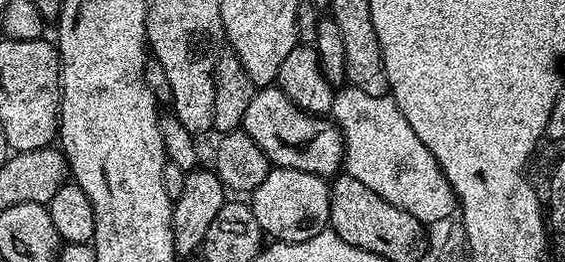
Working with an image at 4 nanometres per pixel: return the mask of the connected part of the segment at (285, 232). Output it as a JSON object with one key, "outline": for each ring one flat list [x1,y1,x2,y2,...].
{"outline":[[273,167,269,175,265,175,261,187,249,195,249,204,257,223,272,242,284,245,301,243,328,228,331,219,331,186,324,178,309,171]]}

